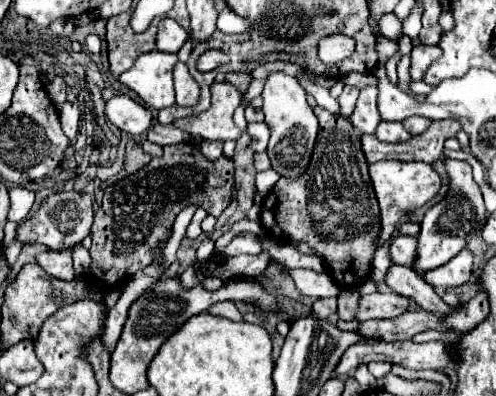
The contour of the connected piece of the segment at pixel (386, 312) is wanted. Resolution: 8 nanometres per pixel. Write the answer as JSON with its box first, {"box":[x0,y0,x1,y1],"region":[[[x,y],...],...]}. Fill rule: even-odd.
{"box":[355,292,407,320],"region":[[[395,292],[389,294],[363,294],[359,298],[359,306],[357,306],[357,314],[355,320],[369,320],[369,318],[391,318],[391,316],[399,316],[401,312],[407,310],[407,298],[405,296],[397,296]]]}

